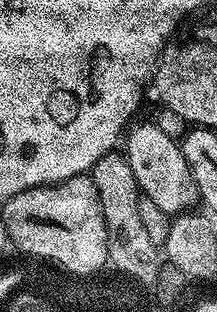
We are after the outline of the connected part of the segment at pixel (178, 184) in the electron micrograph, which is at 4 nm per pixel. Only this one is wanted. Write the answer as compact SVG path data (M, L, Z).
M154 123L135 125L127 130L123 138L122 152L130 163L130 171L134 171L134 179L141 194L154 199L154 204L162 207L162 211L169 215L191 210L195 206L192 204L197 204L198 194L194 175L186 163L186 155L180 149L180 141L165 135Z

